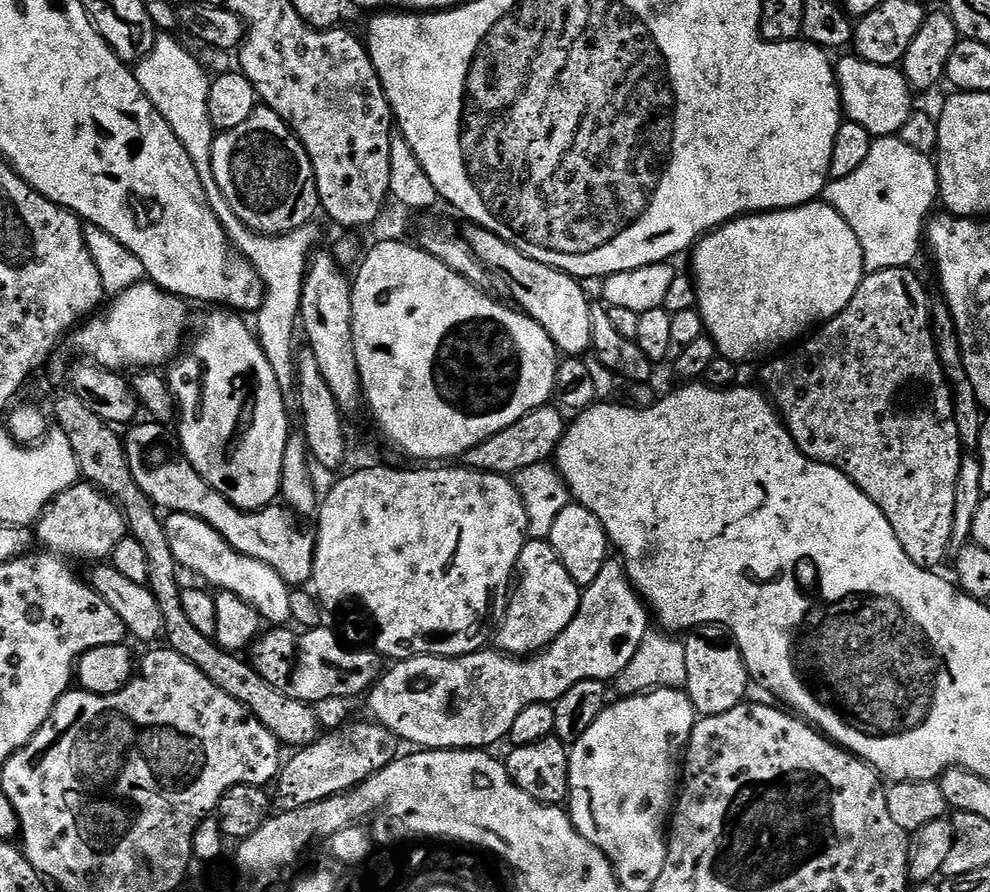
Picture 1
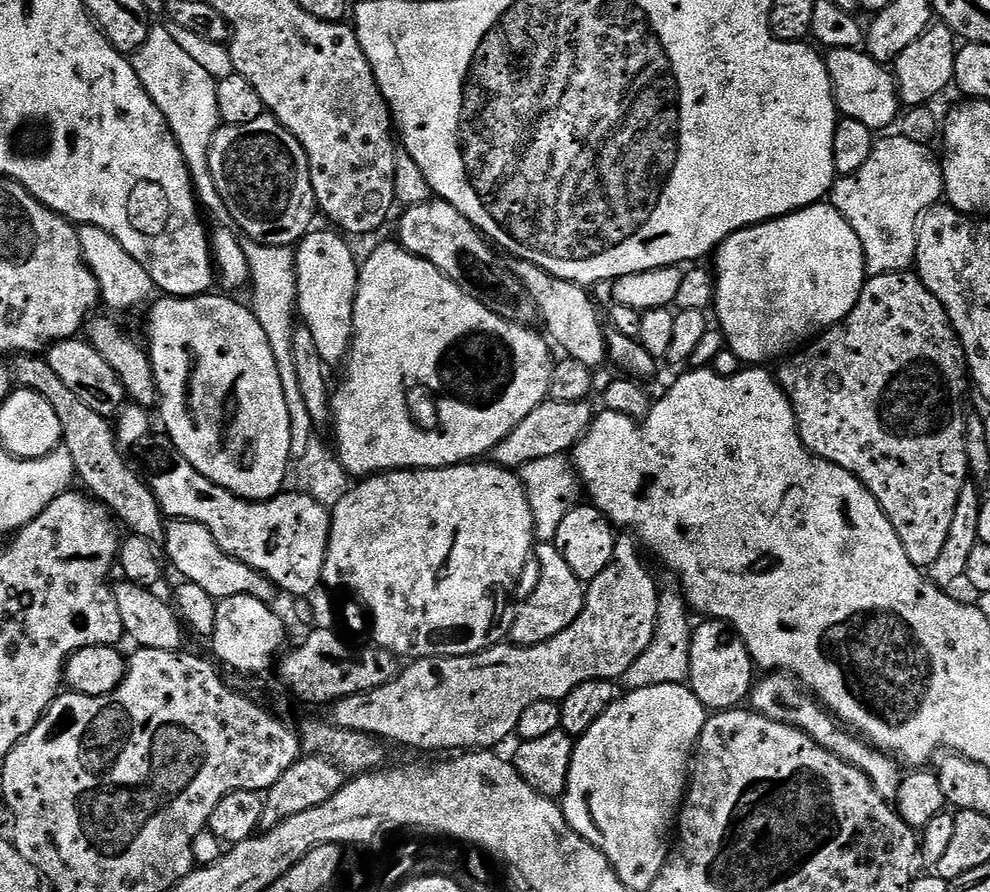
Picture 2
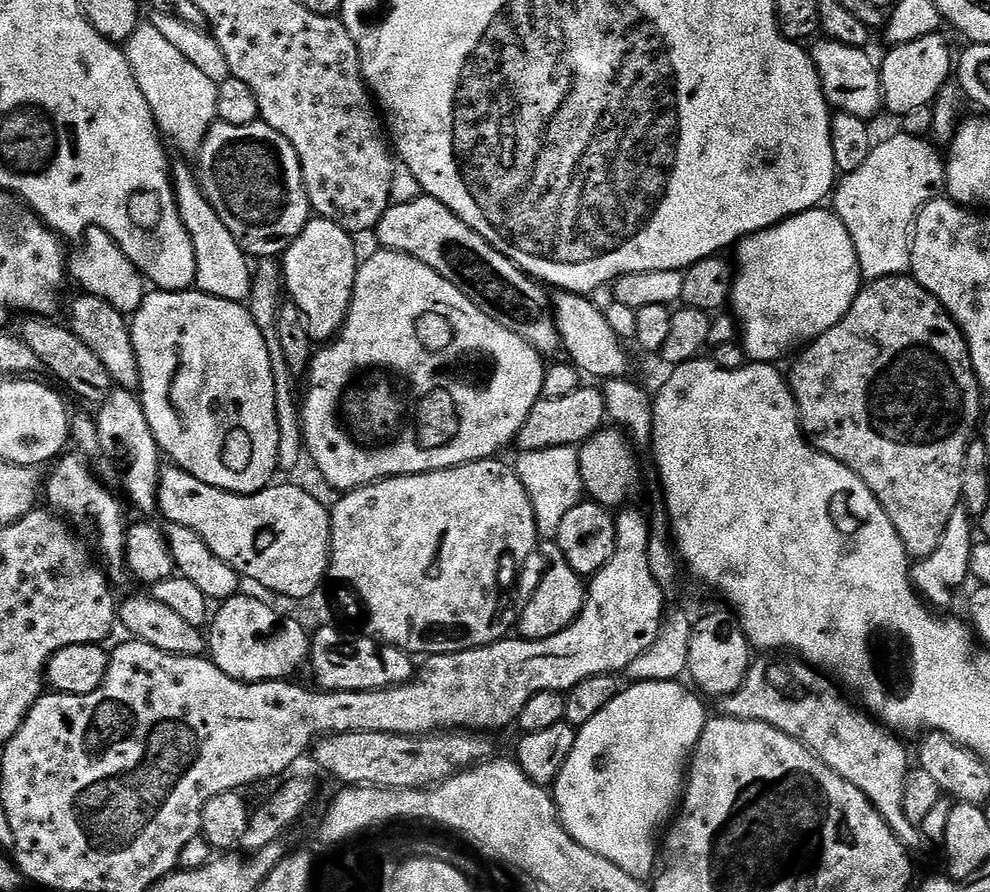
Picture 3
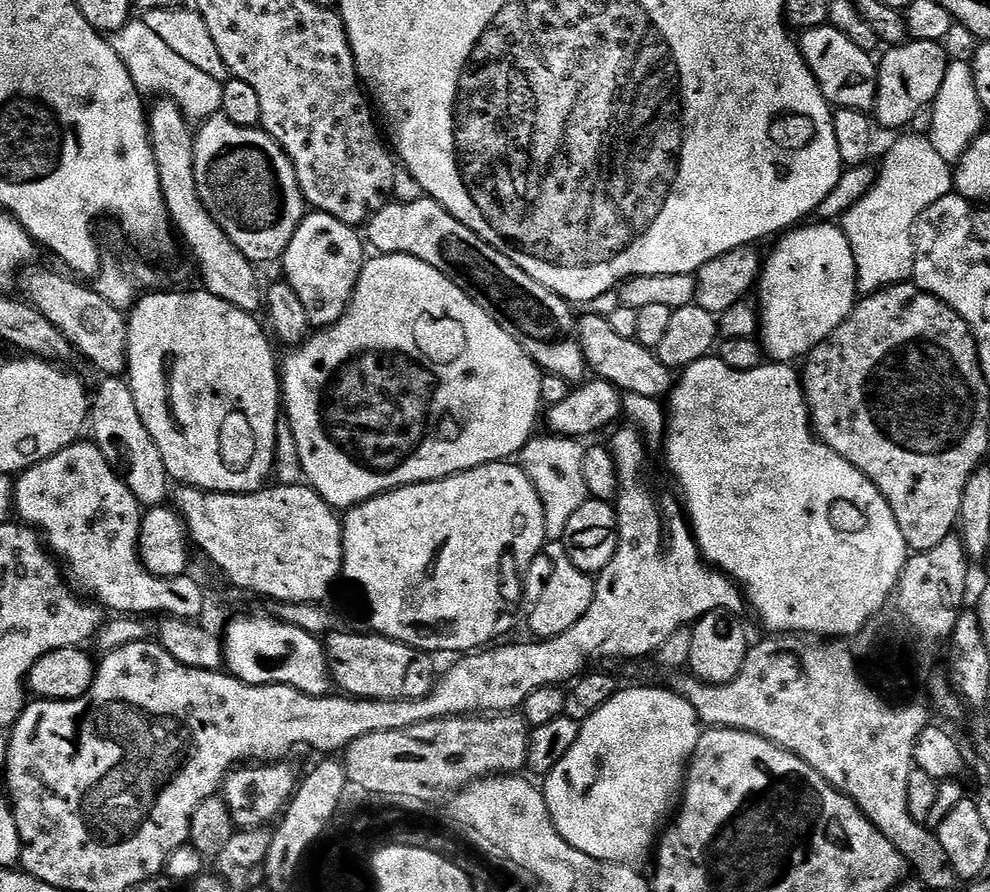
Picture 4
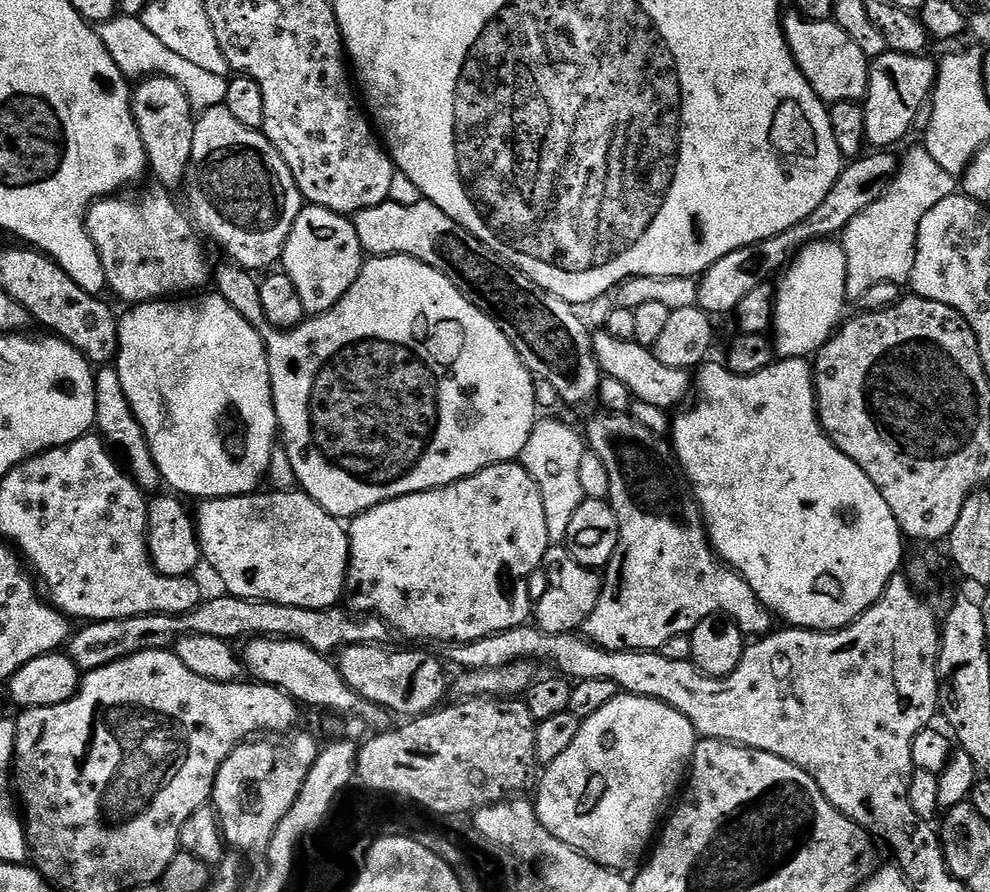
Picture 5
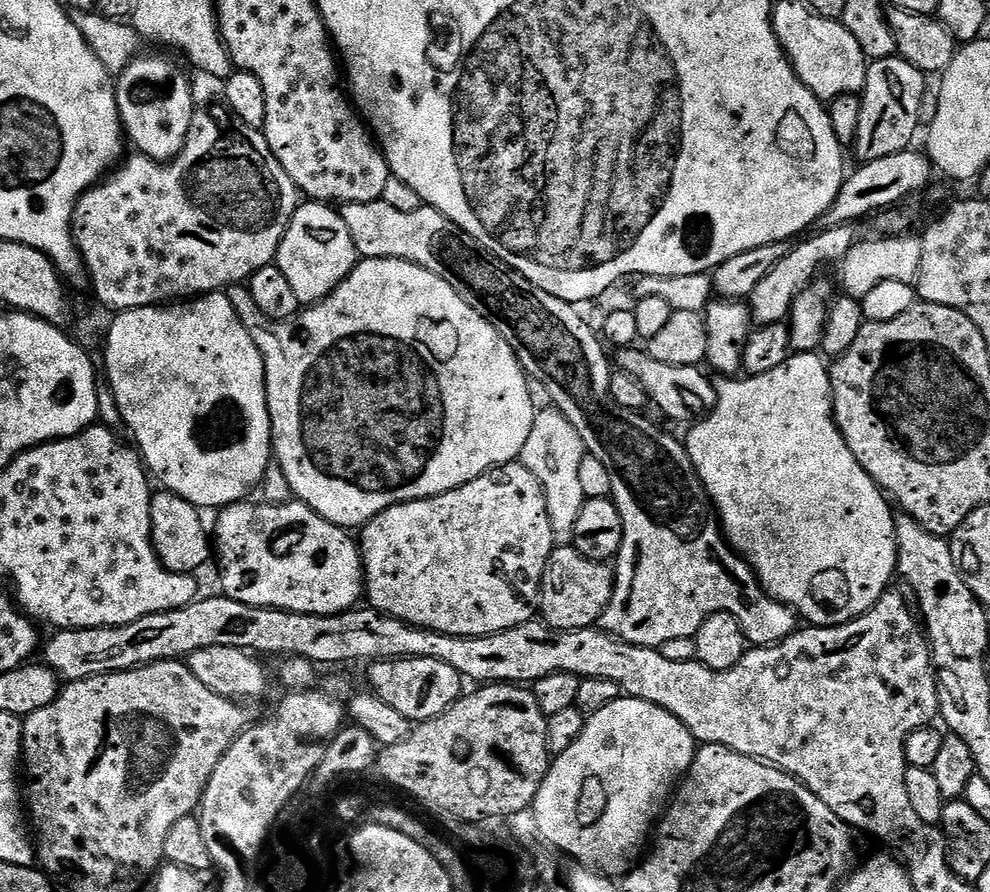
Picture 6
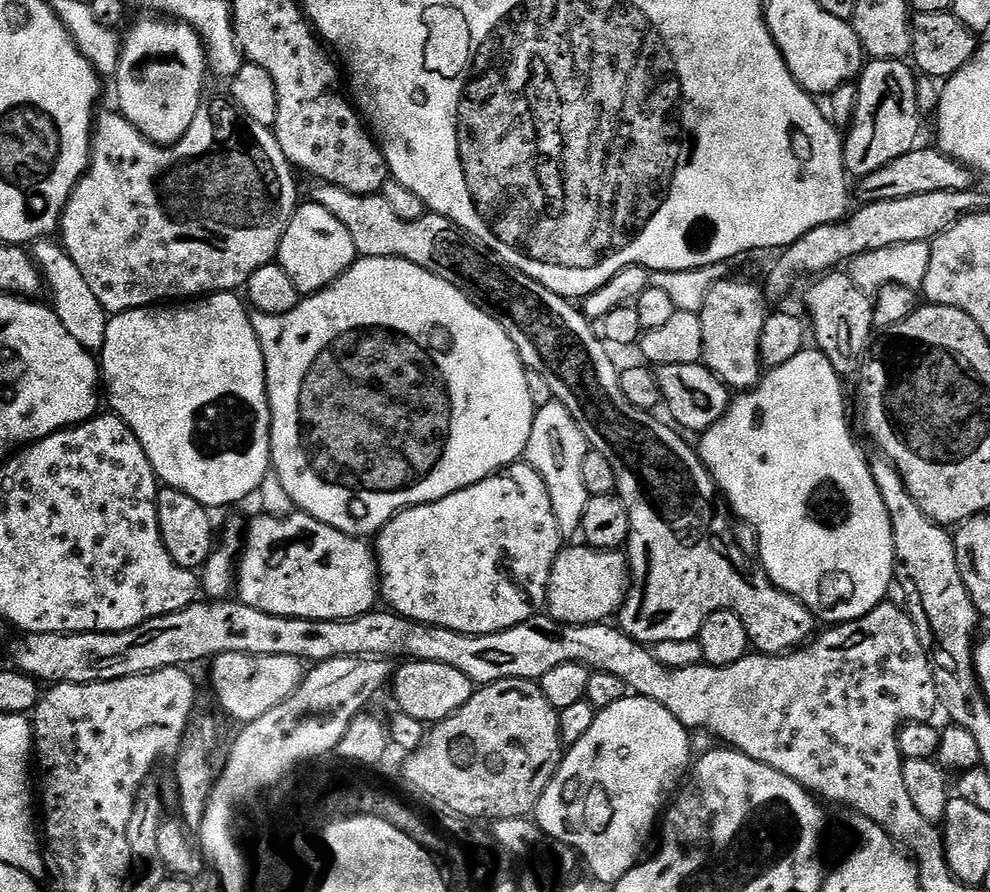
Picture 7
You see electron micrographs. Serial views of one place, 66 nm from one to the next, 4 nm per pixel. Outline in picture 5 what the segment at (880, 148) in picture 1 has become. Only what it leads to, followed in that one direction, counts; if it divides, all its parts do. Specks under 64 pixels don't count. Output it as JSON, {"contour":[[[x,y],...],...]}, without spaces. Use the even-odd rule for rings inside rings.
{"contour":[[[917,146],[908,157],[901,159],[898,164],[898,171],[895,180],[892,181],[887,192],[878,202],[866,206],[862,214],[858,214],[845,226],[842,233],[842,243],[846,254],[846,294],[849,301],[856,302],[867,294],[871,288],[879,284],[900,284],[911,281],[914,270],[914,254],[916,253],[916,239],[918,238],[918,226],[924,217],[924,211],[928,209],[928,192],[935,194],[952,194],[957,191],[957,177],[950,175],[934,158],[930,158],[928,149]]]}

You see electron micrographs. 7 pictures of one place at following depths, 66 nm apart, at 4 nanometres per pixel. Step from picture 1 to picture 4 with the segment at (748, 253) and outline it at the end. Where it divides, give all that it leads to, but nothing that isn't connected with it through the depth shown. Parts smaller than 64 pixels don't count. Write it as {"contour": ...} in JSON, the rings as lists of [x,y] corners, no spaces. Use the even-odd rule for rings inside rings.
{"contour":[[[832,222],[815,223],[805,223],[803,226],[785,231],[775,241],[777,244],[773,246],[772,253],[769,256],[767,253],[762,264],[758,281],[758,293],[760,292],[758,339],[764,346],[765,357],[777,364],[803,361],[822,341],[830,338],[830,334],[834,334],[834,330],[838,330],[842,322],[846,322],[846,318],[858,303],[854,250],[850,250],[850,242],[846,238],[843,227]]]}

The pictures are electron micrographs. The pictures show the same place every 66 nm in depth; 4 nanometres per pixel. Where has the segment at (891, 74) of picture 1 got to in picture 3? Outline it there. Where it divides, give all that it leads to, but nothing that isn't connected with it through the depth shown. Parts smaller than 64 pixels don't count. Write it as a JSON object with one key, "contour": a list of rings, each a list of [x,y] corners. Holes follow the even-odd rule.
{"contour":[[[827,38],[817,39],[810,48],[812,61],[820,75],[820,85],[829,105],[836,112],[854,114],[858,118],[871,121],[872,116],[878,115],[884,108],[884,91],[880,81],[881,69],[877,61],[875,64],[868,54],[865,49],[846,46]]]}

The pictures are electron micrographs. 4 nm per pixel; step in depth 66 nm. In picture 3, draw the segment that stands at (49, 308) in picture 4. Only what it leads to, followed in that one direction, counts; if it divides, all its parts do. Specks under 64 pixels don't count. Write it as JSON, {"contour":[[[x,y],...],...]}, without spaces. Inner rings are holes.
{"contour":[[[80,294],[68,312],[68,320],[72,333],[86,347],[94,350],[98,362],[106,366],[106,374],[110,374],[113,385],[117,389],[135,393],[140,386],[138,354],[134,354],[134,342],[125,313],[114,310],[114,306],[110,306],[110,302],[102,302],[102,298]]]}

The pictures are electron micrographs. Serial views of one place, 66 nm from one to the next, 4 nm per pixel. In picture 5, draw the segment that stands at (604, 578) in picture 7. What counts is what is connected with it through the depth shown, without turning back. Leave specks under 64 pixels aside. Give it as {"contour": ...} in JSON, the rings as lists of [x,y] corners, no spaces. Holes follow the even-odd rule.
{"contour":[[[564,546],[549,547],[547,554],[544,555],[543,567],[546,569],[546,572],[548,568],[548,589],[541,594],[540,600],[538,596],[538,599],[535,601],[535,627],[542,629],[546,634],[562,634],[563,632],[576,632],[583,629],[584,623],[590,618],[590,614],[594,614],[594,606],[598,606],[602,583],[601,573],[582,566],[568,553],[567,547]]]}

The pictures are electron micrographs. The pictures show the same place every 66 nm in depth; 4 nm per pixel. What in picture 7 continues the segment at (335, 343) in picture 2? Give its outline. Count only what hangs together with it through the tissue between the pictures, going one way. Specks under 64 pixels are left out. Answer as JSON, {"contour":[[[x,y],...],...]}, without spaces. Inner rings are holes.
{"contour":[[[311,202],[301,203],[284,231],[280,243],[278,263],[284,267],[286,274],[294,281],[294,286],[302,294],[320,292],[329,288],[344,271],[356,263],[358,253],[350,230],[322,206]]]}

